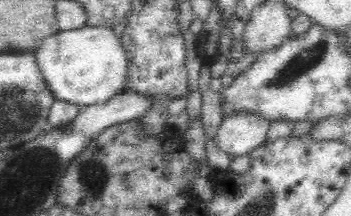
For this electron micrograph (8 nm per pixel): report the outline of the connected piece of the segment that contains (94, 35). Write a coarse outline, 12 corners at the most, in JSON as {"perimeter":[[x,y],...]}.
{"perimeter":[[59,30],[31,52],[54,99],[124,91],[115,30]]}

